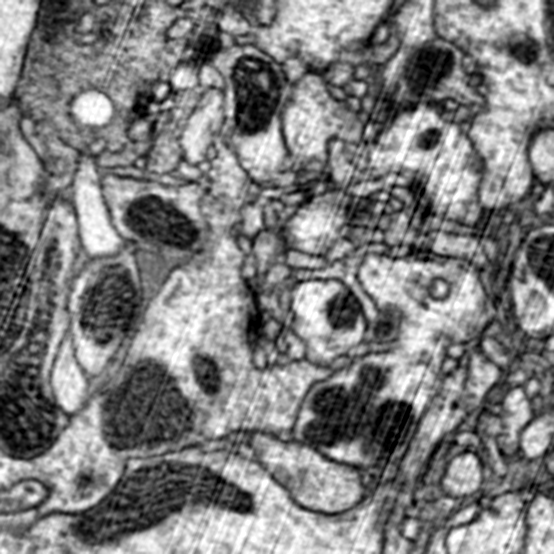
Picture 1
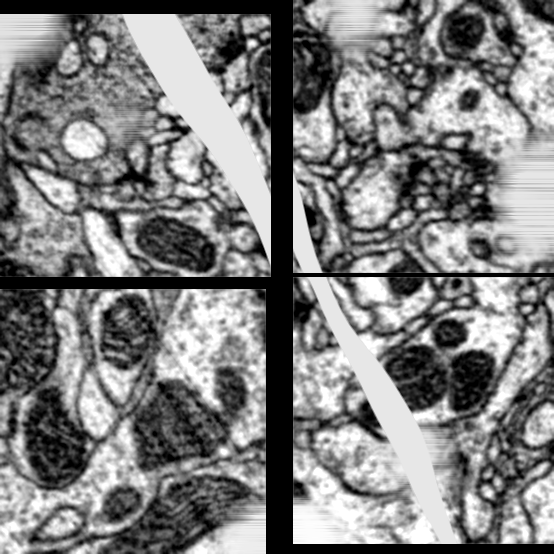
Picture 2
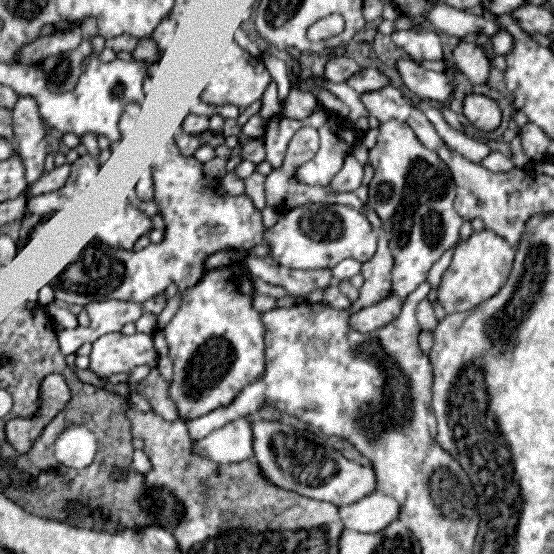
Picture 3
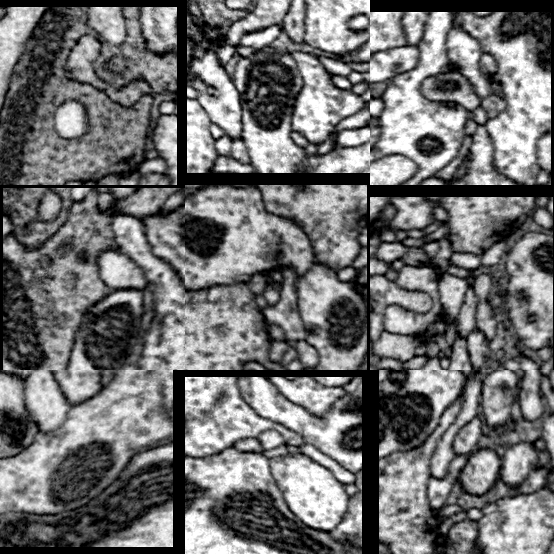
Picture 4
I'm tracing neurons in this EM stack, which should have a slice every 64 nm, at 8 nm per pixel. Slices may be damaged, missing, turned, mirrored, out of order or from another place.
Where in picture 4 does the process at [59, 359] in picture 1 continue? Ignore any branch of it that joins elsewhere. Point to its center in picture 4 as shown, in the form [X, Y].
[44, 403]

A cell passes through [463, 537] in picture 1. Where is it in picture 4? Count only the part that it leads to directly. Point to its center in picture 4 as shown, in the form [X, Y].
[517, 532]

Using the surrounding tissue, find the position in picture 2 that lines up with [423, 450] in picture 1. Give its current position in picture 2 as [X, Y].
[500, 405]

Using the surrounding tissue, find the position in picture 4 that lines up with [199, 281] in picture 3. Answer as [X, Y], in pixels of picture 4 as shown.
[265, 214]

